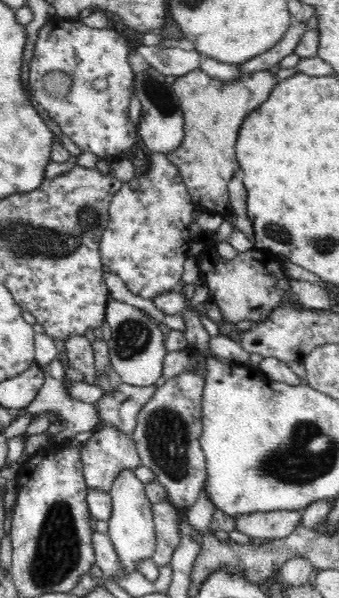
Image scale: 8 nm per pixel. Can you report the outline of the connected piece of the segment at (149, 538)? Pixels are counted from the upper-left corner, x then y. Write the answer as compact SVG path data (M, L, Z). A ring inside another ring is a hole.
M123 468L120 476L113 482L111 496L111 518L108 520L108 535L119 555L124 575L139 572L139 564L151 561L156 552L155 523L153 523L152 502L147 499L144 484L135 477L133 470Z

